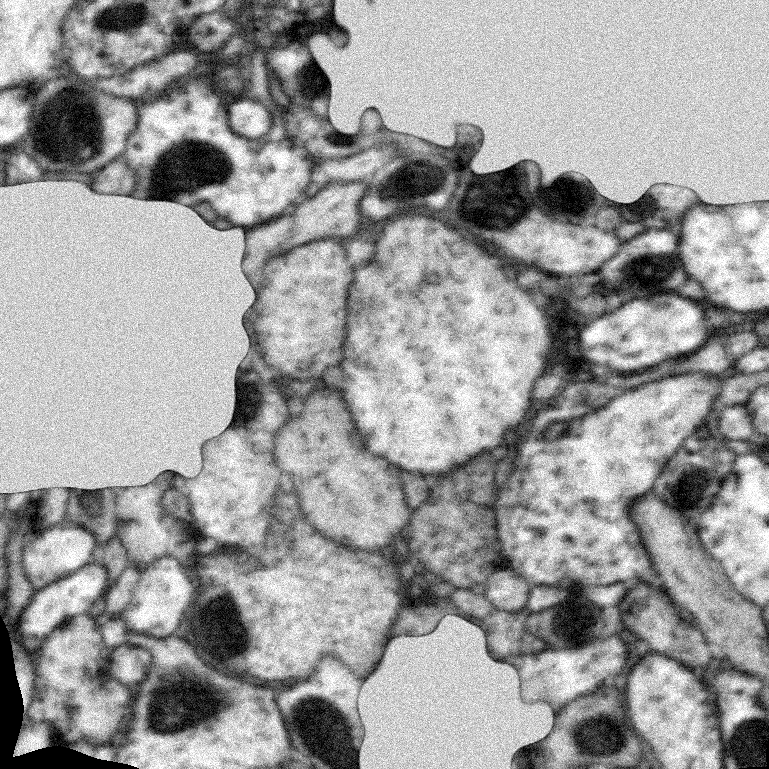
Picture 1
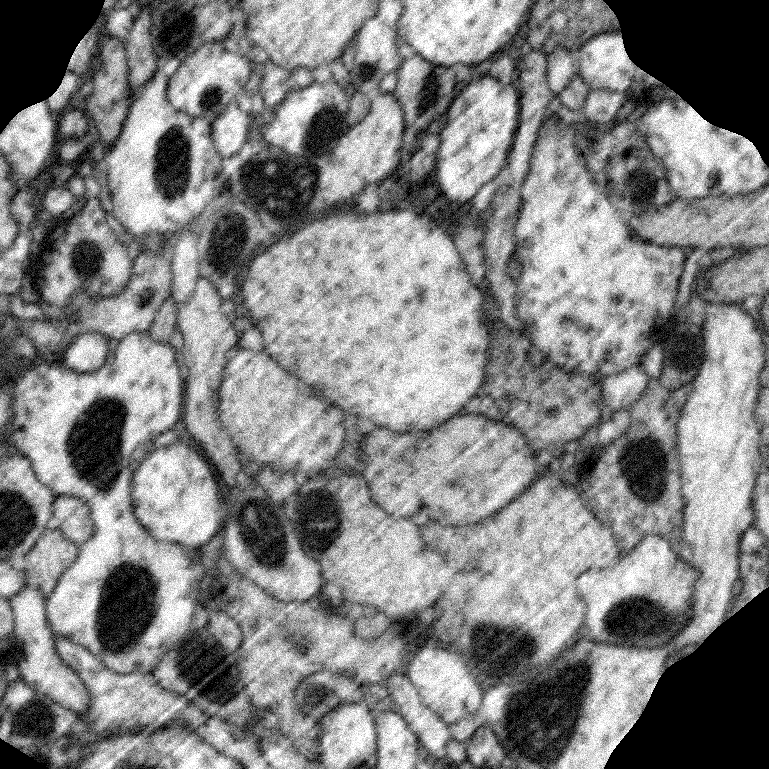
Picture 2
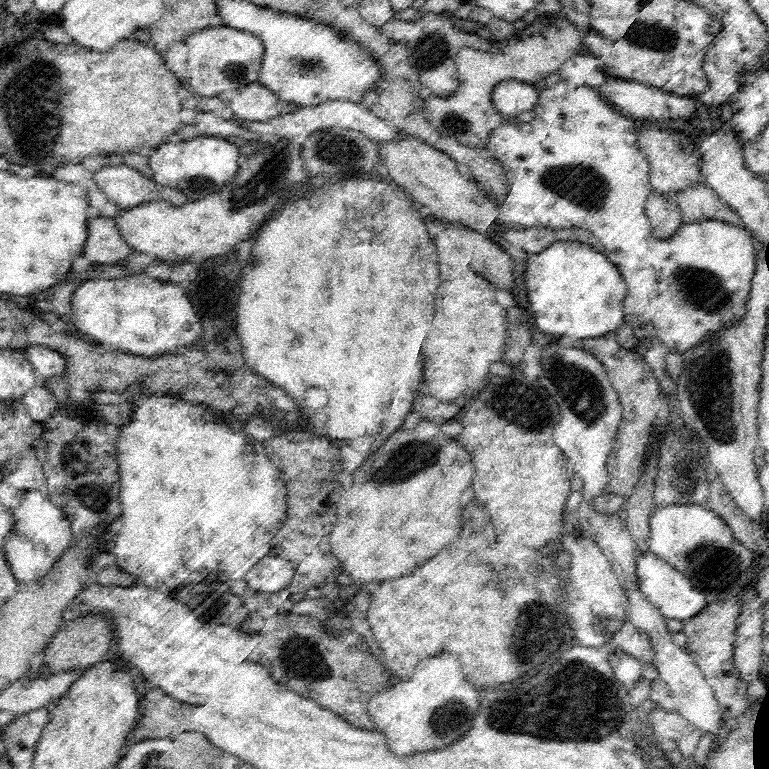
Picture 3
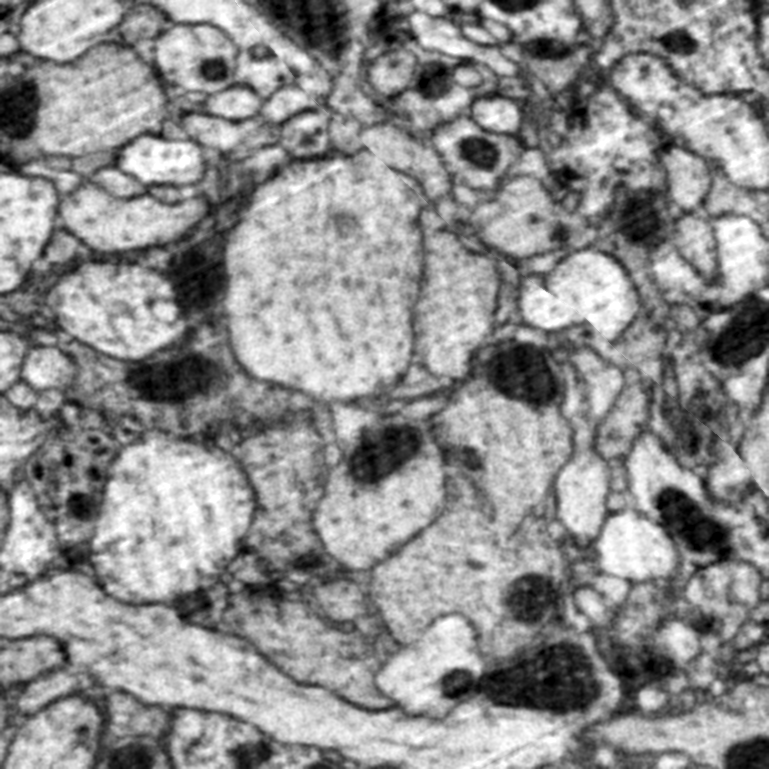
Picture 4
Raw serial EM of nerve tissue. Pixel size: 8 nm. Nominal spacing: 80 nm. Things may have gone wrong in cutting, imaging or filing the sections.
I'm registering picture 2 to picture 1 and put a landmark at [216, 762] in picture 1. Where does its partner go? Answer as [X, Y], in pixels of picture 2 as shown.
[615, 727]

